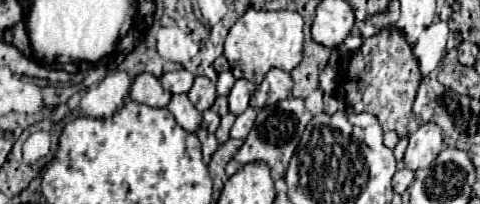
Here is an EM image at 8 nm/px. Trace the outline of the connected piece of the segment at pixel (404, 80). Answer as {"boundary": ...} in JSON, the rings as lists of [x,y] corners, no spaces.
{"boundary":[[[388,27],[364,39],[362,45],[350,53],[340,89],[348,113],[370,113],[380,121],[384,133],[396,131],[402,139],[410,133],[408,123],[412,117],[412,105],[420,81],[422,75],[418,69],[418,61],[412,53],[412,45],[406,41],[400,29]]]}

